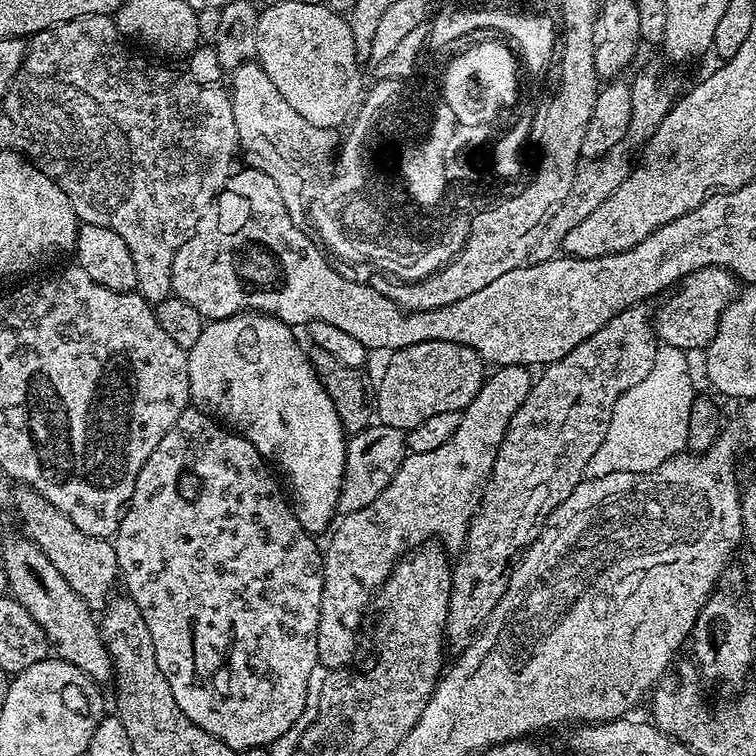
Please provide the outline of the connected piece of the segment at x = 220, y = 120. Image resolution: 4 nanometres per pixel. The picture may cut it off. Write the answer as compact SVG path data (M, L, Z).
M90 14L82 18L74 18L70 22L55 24L36 33L27 41L28 52L24 55L22 66L8 87L7 94L2 97L2 110L14 122L17 133L28 139L28 152L33 164L42 174L46 174L70 198L70 206L74 206L77 221L85 224L97 224L114 230L114 234L122 234L122 242L130 246L130 254L134 254L134 270L136 271L135 291L139 292L151 305L162 302L173 295L172 271L174 270L174 254L182 250L182 242L186 242L194 234L202 214L212 205L212 199L226 187L230 173L233 171L232 159L237 159L239 142L238 130L235 128L232 97L223 87L194 82L183 71L175 72L167 68L167 63L151 64L140 56L128 52L129 45L120 35L116 21L111 15Z

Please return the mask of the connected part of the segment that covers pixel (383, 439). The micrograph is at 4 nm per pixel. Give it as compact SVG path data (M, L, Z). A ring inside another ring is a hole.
M379 422L369 425L364 431L353 433L347 441L343 484L337 504L337 511L341 515L348 515L370 506L370 503L382 494L382 490L386 490L386 486L394 478L394 474L400 469L410 451L405 429L386 426Z

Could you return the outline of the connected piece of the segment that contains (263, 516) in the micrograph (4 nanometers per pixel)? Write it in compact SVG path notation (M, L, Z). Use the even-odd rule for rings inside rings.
M189 406L166 430L166 438L154 446L154 454L146 458L146 466L138 470L138 482L134 482L134 494L124 517L118 526L114 543L118 558L118 576L125 584L127 595L142 610L146 626L150 626L150 638L154 638L154 654L158 658L158 670L166 674L174 700L192 722L206 730L214 738L226 742L231 748L264 748L270 746L306 710L306 694L310 674L318 662L318 618L322 606L322 582L324 581L324 557L321 545L316 545L313 533L298 522L296 513L287 499L280 497L281 481L274 475L269 461L258 454L248 439L235 430L229 430L218 420L213 420L199 408Z

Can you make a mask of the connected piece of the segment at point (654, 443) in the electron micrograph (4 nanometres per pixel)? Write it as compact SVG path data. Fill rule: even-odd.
M669 344L657 347L650 374L618 398L610 418L610 430L606 430L602 446L598 446L594 458L590 458L586 477L602 478L619 472L653 472L670 457L687 449L690 406L698 395L697 389L692 389L692 368L688 365L688 356L685 349Z

